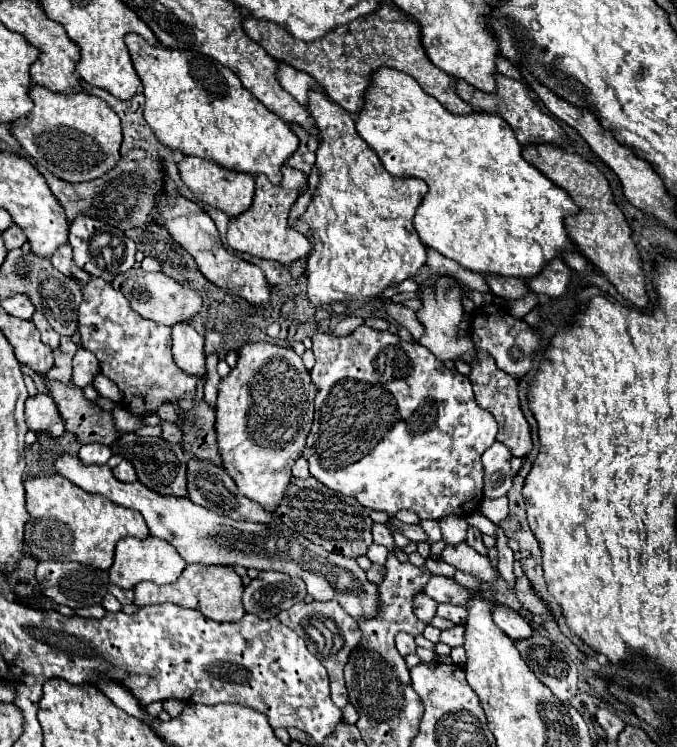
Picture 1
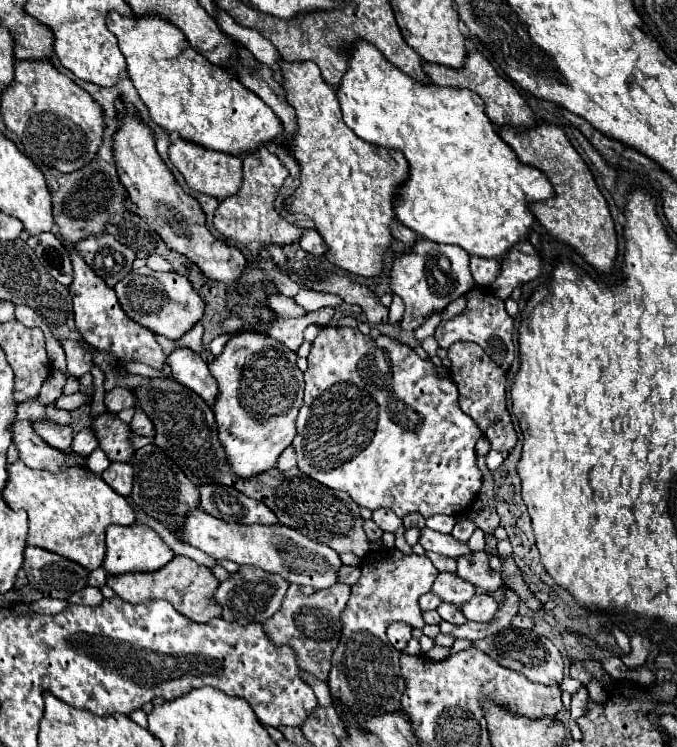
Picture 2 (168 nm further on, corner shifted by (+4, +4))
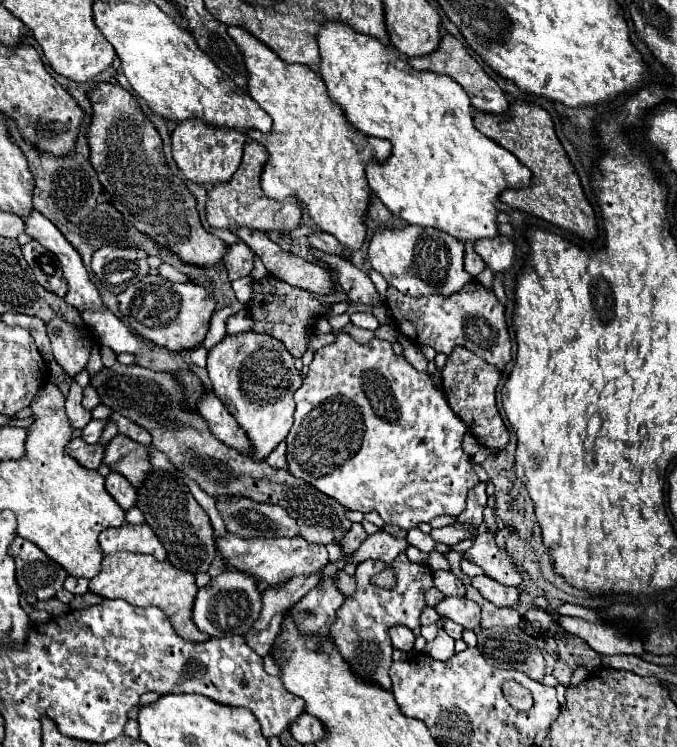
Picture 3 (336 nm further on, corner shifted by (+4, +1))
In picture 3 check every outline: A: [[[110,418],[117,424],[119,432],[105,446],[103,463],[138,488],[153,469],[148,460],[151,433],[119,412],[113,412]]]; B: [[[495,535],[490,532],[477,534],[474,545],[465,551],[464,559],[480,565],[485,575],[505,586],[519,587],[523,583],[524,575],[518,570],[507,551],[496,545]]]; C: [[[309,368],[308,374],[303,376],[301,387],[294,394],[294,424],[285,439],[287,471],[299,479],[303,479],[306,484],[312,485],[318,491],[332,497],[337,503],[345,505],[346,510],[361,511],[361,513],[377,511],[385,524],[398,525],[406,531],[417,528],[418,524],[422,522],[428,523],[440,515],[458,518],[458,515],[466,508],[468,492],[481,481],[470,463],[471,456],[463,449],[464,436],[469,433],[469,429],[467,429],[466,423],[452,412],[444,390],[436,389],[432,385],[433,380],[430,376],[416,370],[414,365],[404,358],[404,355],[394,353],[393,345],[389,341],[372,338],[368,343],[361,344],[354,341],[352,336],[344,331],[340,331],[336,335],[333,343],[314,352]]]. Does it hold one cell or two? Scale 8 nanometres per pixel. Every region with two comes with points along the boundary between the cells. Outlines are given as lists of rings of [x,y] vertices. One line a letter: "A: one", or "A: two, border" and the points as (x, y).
A: two, border (118, 432), (133, 440), (147, 446)
B: one
C: one

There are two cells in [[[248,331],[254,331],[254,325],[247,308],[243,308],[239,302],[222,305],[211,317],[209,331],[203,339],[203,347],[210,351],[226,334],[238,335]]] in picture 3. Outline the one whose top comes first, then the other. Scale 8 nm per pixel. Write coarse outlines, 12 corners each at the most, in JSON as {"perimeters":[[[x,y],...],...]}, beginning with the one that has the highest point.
{"perimeters":[[[236,302],[222,305],[210,320],[209,331],[203,339],[210,351],[226,335],[226,319],[242,308]],[[247,308],[226,319],[226,334],[254,331]]]}

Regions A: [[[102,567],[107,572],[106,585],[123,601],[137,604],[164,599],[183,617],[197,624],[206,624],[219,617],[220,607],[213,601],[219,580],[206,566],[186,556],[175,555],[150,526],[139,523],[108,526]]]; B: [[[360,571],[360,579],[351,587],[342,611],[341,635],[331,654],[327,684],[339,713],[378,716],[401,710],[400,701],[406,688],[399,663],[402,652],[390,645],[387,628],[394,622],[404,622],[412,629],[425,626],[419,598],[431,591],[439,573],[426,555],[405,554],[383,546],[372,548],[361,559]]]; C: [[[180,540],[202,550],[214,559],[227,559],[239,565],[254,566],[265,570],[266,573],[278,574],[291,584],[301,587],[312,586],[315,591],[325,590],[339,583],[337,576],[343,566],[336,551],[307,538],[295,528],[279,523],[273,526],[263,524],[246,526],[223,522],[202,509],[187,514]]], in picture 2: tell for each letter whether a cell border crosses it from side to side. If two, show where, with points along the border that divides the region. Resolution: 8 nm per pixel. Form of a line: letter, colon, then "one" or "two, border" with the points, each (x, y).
A: two, border (174, 554), (164, 565), (153, 571), (127, 571), (125, 573), (107, 574)
B: one
C: one

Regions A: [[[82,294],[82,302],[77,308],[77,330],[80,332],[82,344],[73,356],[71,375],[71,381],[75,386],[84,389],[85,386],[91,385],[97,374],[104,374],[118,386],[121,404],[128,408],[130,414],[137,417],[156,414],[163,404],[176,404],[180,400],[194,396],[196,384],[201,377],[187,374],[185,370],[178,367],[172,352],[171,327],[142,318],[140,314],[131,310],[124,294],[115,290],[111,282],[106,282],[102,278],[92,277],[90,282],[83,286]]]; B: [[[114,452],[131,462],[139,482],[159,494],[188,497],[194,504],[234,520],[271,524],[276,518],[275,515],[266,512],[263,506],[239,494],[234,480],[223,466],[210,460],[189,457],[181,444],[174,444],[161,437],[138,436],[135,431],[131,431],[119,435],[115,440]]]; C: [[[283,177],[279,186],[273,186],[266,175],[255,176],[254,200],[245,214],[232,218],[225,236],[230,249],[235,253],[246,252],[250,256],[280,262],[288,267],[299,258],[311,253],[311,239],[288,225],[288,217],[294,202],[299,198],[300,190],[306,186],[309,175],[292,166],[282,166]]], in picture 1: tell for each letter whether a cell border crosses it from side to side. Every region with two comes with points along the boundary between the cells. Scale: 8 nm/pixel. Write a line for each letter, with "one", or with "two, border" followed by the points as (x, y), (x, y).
A: two, border (80, 347), (87, 349), (98, 360), (100, 372)
B: two, border (189, 457), (186, 460), (185, 474), (187, 496)
C: one

